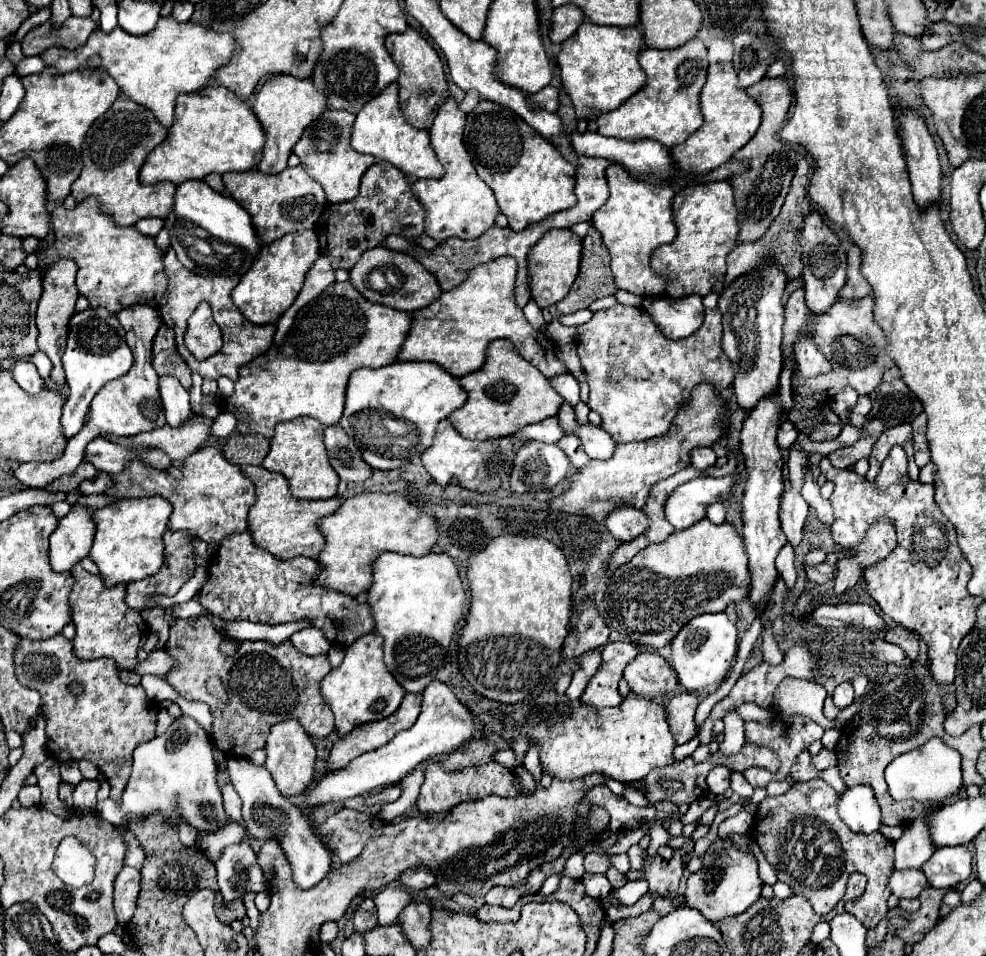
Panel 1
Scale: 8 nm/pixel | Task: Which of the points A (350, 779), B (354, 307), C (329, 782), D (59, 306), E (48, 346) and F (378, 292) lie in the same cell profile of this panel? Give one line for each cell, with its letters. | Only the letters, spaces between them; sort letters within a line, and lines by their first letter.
A C
B
D E
F

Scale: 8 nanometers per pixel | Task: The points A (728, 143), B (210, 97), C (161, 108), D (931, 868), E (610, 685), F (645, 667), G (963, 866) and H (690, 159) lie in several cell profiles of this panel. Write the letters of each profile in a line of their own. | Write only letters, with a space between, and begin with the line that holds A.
A H
B
C
D G
E
F

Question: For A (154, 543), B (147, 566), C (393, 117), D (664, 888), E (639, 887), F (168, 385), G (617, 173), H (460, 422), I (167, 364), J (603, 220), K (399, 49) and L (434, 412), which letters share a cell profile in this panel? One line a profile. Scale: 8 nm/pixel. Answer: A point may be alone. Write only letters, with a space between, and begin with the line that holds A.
A B
C
D
E
F
G J
H
I
K
L

